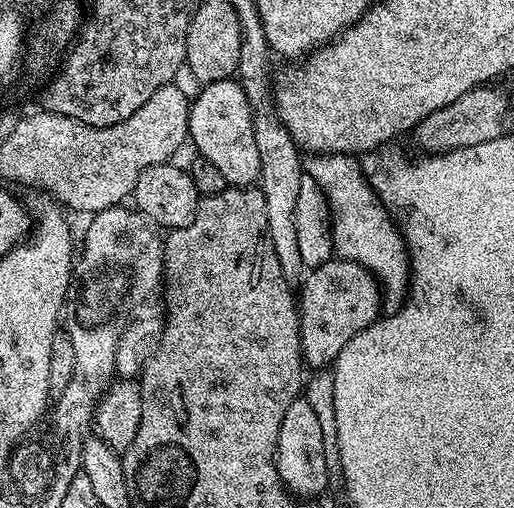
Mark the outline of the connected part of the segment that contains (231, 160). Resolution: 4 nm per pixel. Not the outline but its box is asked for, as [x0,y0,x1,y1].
[189,79,261,187]

